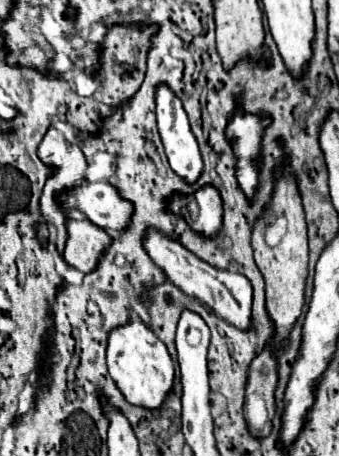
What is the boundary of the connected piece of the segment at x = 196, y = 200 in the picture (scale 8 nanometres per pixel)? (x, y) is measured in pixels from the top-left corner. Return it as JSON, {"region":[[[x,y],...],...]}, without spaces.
{"region":[[[204,187],[188,197],[174,195],[168,209],[184,215],[188,225],[202,235],[214,235],[222,225],[222,201],[214,187]]]}

